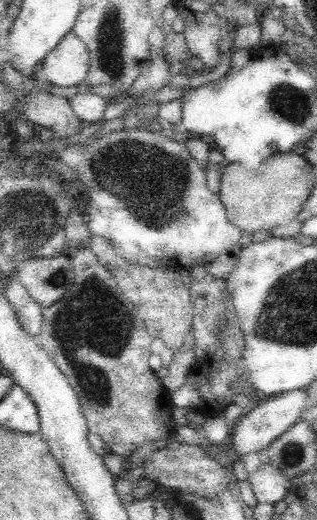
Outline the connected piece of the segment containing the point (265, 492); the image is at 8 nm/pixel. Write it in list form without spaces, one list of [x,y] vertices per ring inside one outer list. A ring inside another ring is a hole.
[[[267,450],[260,452],[262,461],[254,473],[249,474],[251,488],[255,493],[257,503],[276,503],[291,489],[290,479],[271,461]]]

